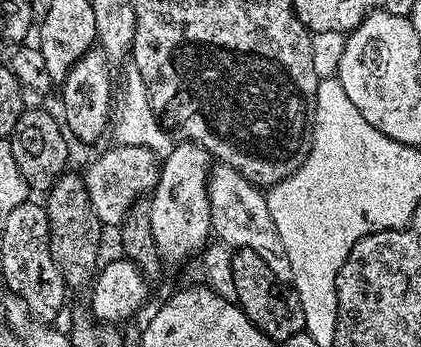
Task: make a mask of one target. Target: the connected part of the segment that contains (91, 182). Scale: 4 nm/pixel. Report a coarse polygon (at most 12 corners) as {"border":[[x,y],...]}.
{"border":[[113,145],[84,171],[92,210],[121,225],[157,185],[160,158]]}

